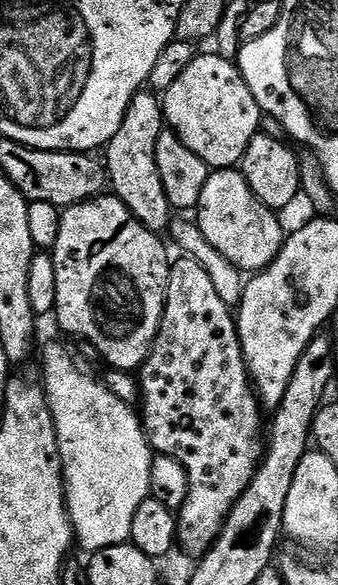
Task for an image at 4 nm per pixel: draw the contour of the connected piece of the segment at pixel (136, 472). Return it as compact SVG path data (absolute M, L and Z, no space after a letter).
M50 343L42 351L42 375L41 382L46 388L46 400L50 406L50 412L54 418L54 428L56 429L56 441L58 442L58 452L60 453L60 461L62 462L62 485L66 489L66 508L70 514L70 523L74 526L74 537L77 546L83 547L86 553L103 551L109 547L115 547L121 543L130 543L130 534L132 533L132 517L136 517L136 509L140 509L140 505L144 500L150 498L150 473L152 471L152 461L155 452L151 451L150 443L146 440L146 434L142 428L142 420L139 412L135 410L131 404L120 401L120 397L116 397L116 393L109 391L97 378L94 379L90 375L85 375L80 368L74 364L74 359L61 347L58 343Z

